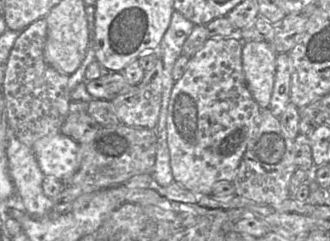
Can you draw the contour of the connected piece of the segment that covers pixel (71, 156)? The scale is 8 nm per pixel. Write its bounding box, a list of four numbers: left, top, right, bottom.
[31,132,80,180]

